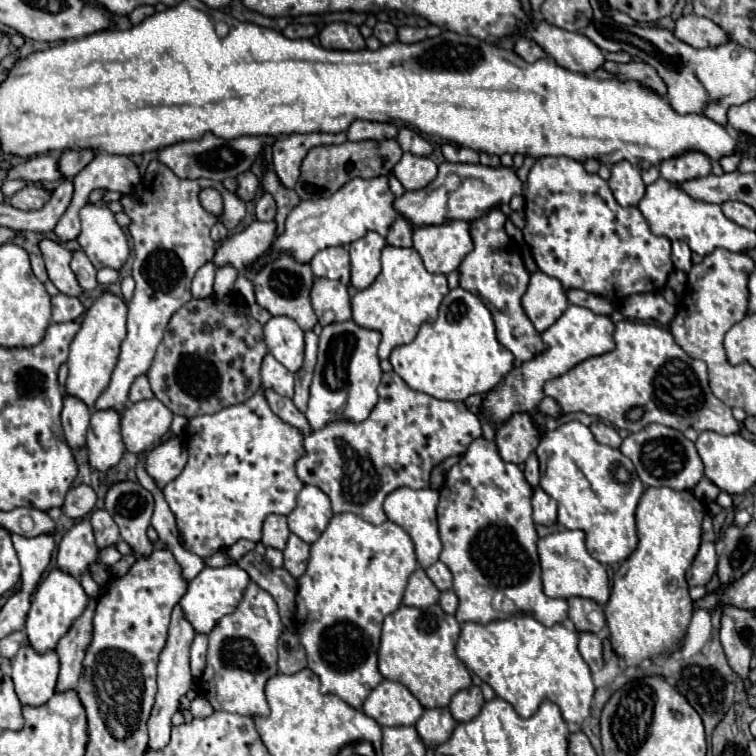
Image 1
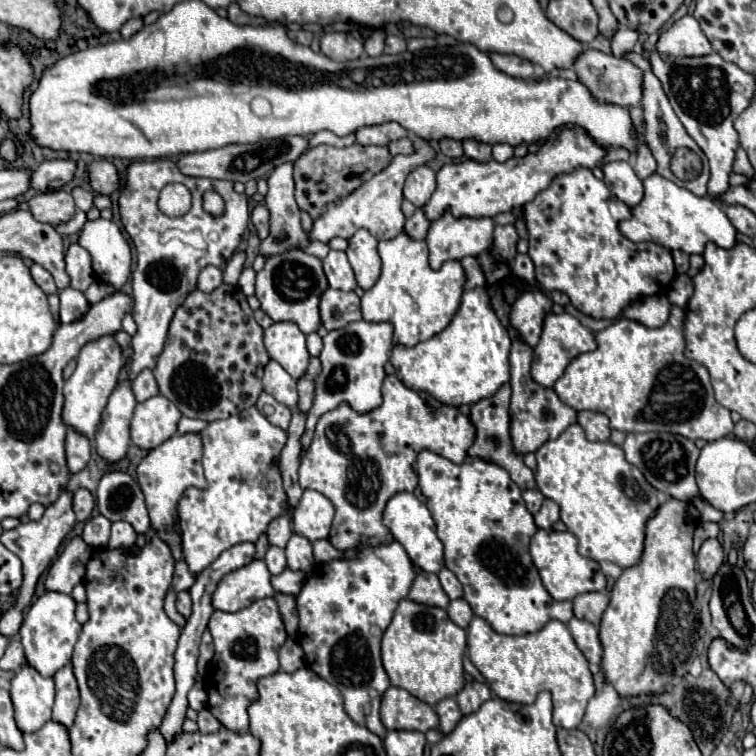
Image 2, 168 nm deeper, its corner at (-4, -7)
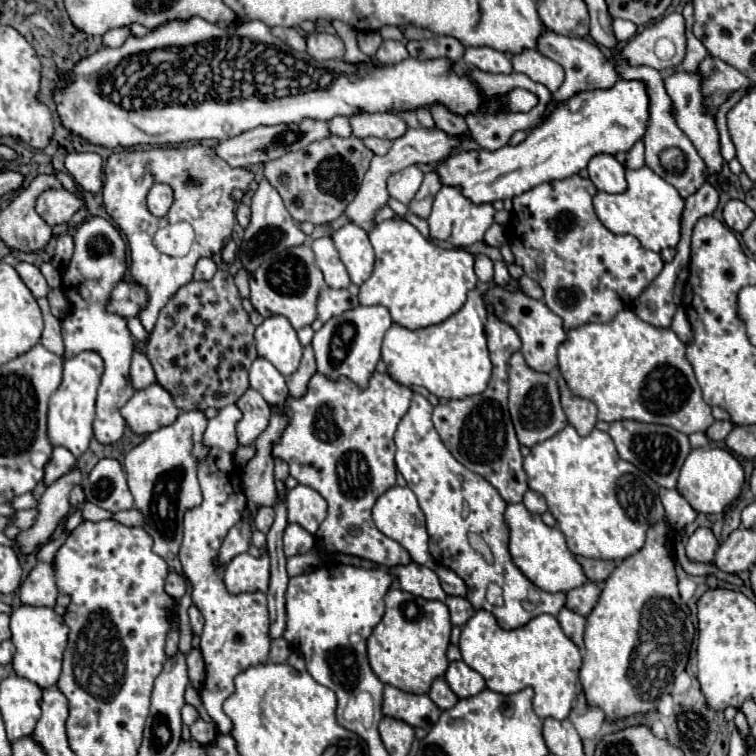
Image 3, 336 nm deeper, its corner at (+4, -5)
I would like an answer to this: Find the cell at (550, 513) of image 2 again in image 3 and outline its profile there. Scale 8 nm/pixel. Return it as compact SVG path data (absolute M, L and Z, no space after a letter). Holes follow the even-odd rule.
M528 489L528 491L524 493L524 501L522 501L522 503L526 505L528 511L532 511L532 513L536 513L536 515L542 515L542 513L546 511L546 501L544 501L544 497L542 497L540 493L532 491L532 489Z

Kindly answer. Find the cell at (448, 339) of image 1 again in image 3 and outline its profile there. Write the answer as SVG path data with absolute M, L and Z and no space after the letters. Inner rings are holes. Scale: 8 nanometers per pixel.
M480 283L476 289L468 291L468 299L462 309L442 323L422 329L408 329L392 323L382 341L382 361L386 363L390 377L406 387L424 387L436 397L444 397L448 401L484 391L492 375L484 331L488 311L482 293L486 289L486 283Z

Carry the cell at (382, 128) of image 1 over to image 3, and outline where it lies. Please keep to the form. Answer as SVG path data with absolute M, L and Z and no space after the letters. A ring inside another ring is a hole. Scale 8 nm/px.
M360 111L356 115L350 115L350 125L352 125L352 133L360 139L380 137L394 141L402 137L408 129L406 121L394 111L382 111L382 113Z

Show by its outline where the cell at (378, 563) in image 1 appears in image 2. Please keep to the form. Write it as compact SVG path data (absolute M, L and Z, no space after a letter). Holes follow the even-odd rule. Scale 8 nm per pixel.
M362 537L356 557L332 559L320 565L320 575L308 577L296 597L300 617L298 641L306 653L308 667L338 687L352 721L376 735L384 735L378 707L384 691L390 687L380 659L380 641L414 579L414 565L396 539L372 545ZM366 705L370 705L370 711L366 711Z

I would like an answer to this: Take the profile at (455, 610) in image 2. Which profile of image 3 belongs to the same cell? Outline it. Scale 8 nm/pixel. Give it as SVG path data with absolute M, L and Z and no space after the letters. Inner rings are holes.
M450 595L450 597L446 597L444 603L450 609L454 625L464 625L476 613L474 607L472 607L472 603L466 597L454 597L454 595Z

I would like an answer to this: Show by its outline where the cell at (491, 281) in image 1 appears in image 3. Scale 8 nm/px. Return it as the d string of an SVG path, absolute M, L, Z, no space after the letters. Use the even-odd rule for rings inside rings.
M514 353L508 361L508 375L510 375L510 415L518 435L518 441L526 447L534 447L556 435L560 429L566 427L566 415L560 407L560 391L552 375L532 371L522 353Z

